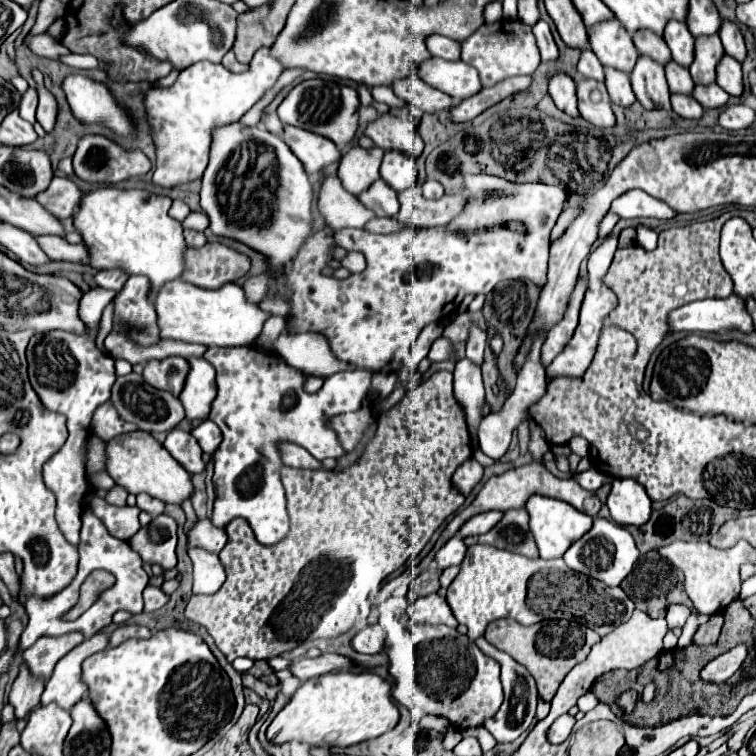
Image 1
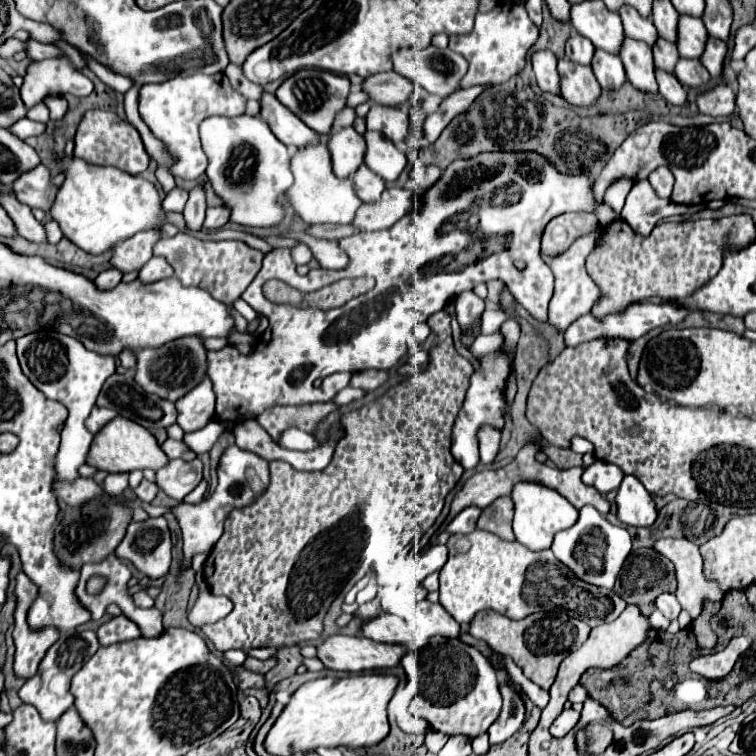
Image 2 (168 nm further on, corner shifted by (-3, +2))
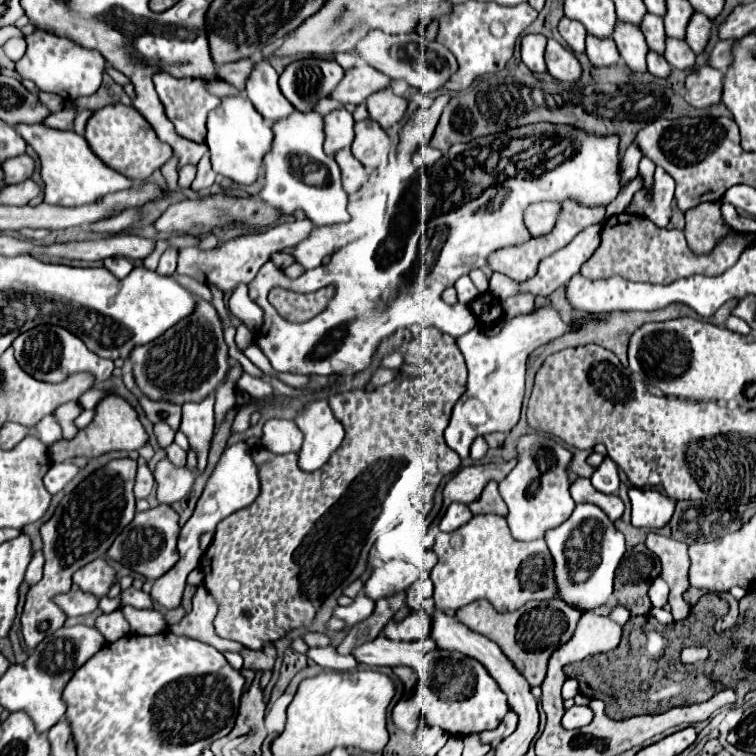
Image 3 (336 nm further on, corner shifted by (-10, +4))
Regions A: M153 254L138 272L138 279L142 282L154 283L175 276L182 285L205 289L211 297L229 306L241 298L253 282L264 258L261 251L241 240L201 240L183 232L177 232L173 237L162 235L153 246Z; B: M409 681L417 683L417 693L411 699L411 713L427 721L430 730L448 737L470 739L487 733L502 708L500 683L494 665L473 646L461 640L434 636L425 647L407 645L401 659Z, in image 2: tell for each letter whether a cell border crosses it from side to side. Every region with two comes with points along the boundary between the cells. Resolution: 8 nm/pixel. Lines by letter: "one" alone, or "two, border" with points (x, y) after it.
A: two, border (154, 256), (162, 256), (172, 269), (174, 275)
B: one

